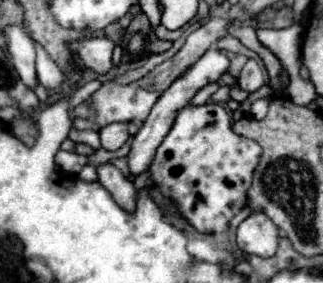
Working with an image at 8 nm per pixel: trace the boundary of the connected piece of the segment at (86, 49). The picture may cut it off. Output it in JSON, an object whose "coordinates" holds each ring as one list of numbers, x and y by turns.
{"coordinates":[[88,38,72,44,72,52,80,64,98,74,106,74,112,68,112,50,114,42,110,38]]}

